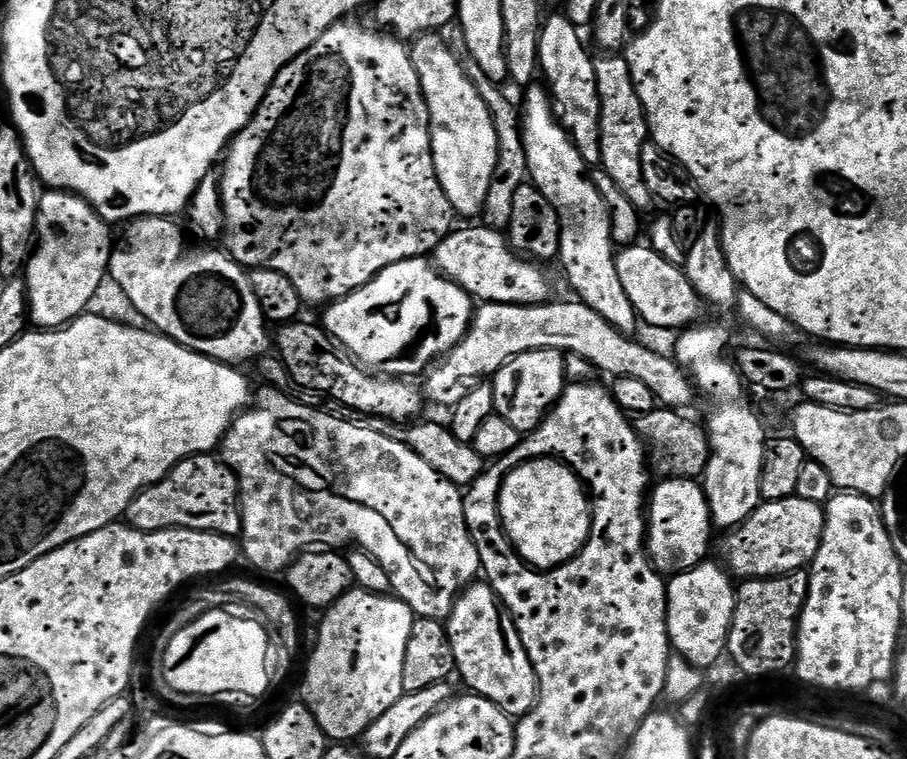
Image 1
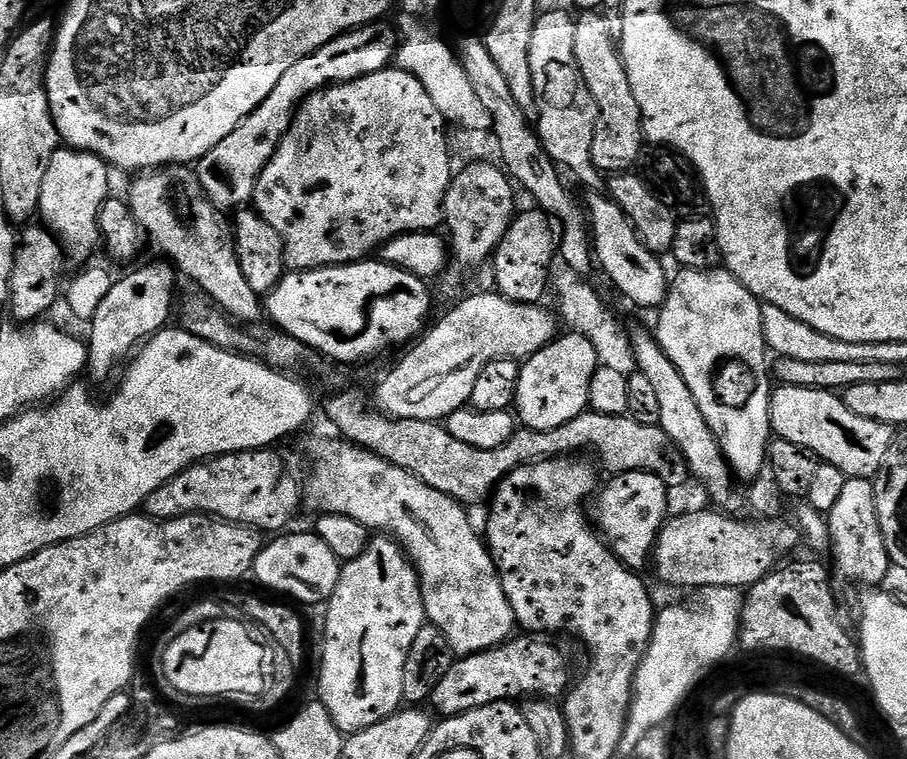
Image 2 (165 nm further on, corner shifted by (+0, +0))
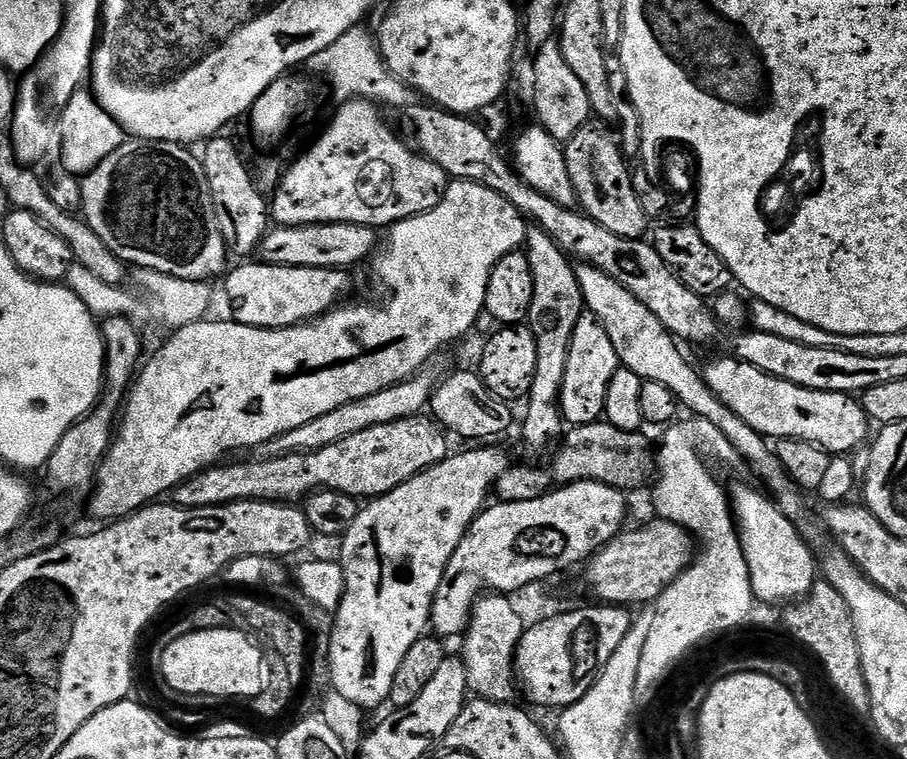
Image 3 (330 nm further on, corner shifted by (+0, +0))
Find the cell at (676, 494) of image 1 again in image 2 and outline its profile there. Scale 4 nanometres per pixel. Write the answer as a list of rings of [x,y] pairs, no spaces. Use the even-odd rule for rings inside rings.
[[[621,472],[613,475],[611,479],[612,481],[605,488],[603,485],[599,489],[598,495],[595,497],[595,500],[597,500],[594,524],[600,535],[604,537],[604,543],[608,545],[608,549],[627,568],[631,568],[633,572],[640,574],[643,573],[642,570],[647,564],[649,567],[650,561],[654,556],[656,539],[659,538],[661,530],[663,530],[666,521],[669,519],[668,495],[670,495],[670,489],[667,484],[662,482],[662,478],[658,478],[649,472]]]

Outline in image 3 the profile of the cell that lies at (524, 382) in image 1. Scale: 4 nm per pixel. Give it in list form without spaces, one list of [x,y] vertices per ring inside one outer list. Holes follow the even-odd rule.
[[[585,311],[584,316],[578,318],[578,326],[570,342],[570,358],[566,358],[566,378],[560,395],[562,414],[569,425],[594,424],[605,415],[607,391],[619,367],[620,359],[618,354],[614,354],[610,334],[606,334],[602,322],[598,322],[592,312]]]

